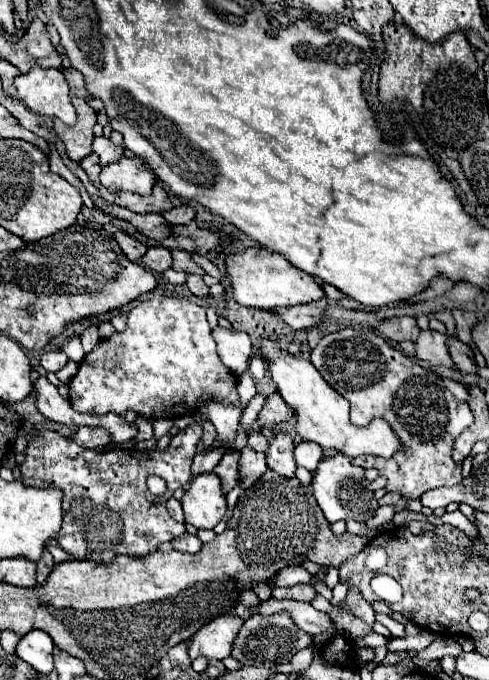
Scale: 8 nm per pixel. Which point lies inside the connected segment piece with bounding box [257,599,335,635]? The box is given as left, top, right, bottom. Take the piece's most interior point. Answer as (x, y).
(305, 615)

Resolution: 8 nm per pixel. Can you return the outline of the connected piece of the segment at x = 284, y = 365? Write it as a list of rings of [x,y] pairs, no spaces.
[[[263,339],[261,355],[265,355],[271,371],[271,379],[277,383],[277,391],[297,413],[297,433],[303,441],[319,443],[327,453],[339,451],[347,457],[359,455],[375,455],[375,457],[393,457],[397,451],[405,451],[397,433],[387,425],[385,419],[373,419],[367,427],[357,427],[349,421],[349,401],[337,395],[335,389],[327,385],[327,381],[319,375],[319,371],[311,365],[309,359],[295,357],[279,349],[277,341]]]

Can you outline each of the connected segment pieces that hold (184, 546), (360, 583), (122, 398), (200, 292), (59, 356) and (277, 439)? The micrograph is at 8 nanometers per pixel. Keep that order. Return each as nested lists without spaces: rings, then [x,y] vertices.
[[[183,533],[183,535],[175,537],[175,539],[171,541],[171,545],[173,545],[173,549],[183,551],[183,553],[197,553],[197,551],[201,549],[201,545],[203,545],[203,543],[199,541],[199,537],[197,537],[197,535]]]
[[[361,551],[355,559],[343,563],[343,565],[339,567],[339,577],[341,577],[341,581],[349,581],[351,587],[359,587],[359,591],[363,593],[363,597],[365,597],[369,603],[377,601],[377,595],[371,591],[371,585],[369,585],[369,581],[373,579],[373,575],[377,575],[377,571],[371,573],[371,571],[365,569],[365,551]]]
[[[153,297],[131,309],[127,329],[123,333],[113,333],[107,341],[101,341],[99,347],[83,359],[77,375],[69,383],[69,401],[73,409],[89,415],[123,415],[133,409],[147,419],[173,419],[193,411],[195,403],[203,395],[237,403],[237,381],[217,355],[217,345],[211,337],[205,309],[181,297]]]
[[[187,275],[187,287],[195,297],[209,295],[209,287],[203,283],[203,277],[199,277],[199,275]]]
[[[47,351],[41,355],[41,365],[53,373],[61,371],[67,363],[69,363],[69,357],[63,351]]]
[[[285,431],[275,433],[269,441],[269,449],[265,451],[269,469],[277,471],[283,477],[293,477],[295,475],[293,449],[295,449],[295,439],[289,433]]]

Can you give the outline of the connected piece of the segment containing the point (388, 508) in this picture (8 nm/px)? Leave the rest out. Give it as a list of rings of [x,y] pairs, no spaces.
[[[392,505],[380,506],[375,515],[367,520],[369,528],[377,528],[384,523],[390,522],[395,514]]]

